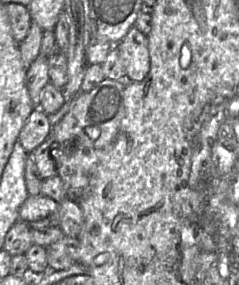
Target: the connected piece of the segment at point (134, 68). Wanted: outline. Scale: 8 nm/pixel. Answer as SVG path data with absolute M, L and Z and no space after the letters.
M133 26L126 36L113 47L117 47L123 59L127 74L126 81L143 80L150 70L147 35Z

